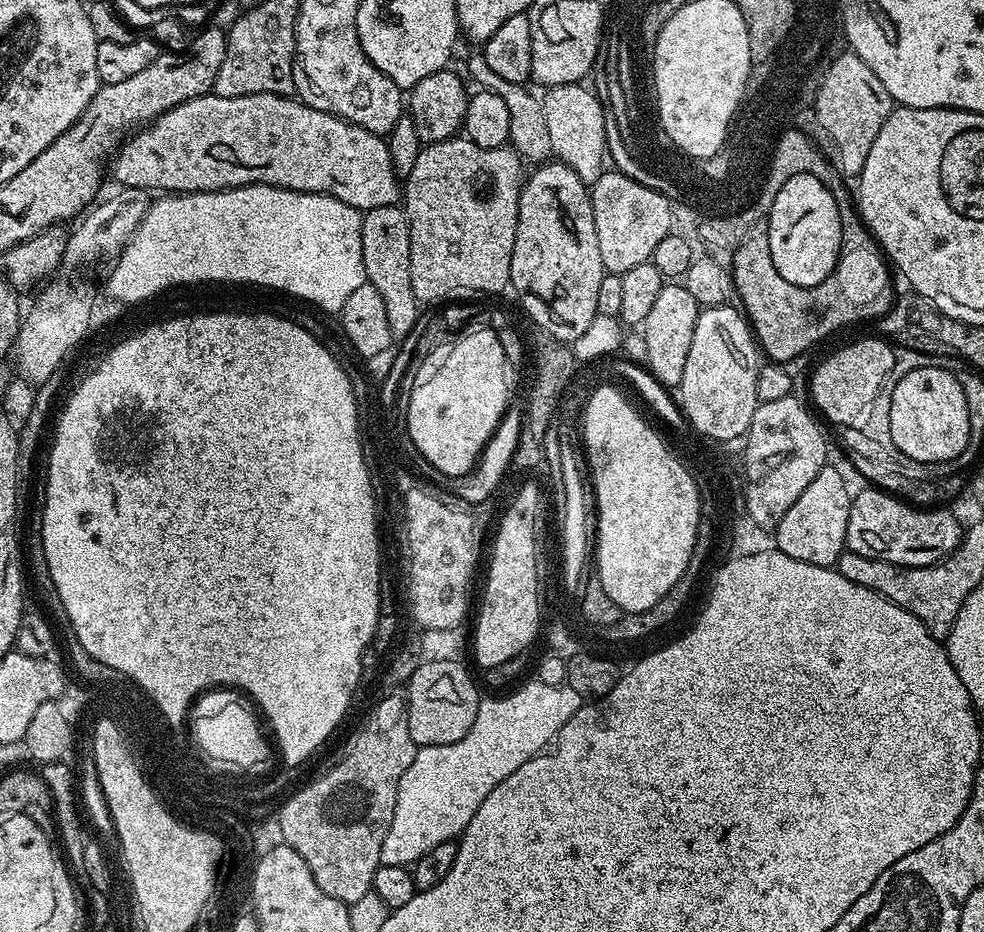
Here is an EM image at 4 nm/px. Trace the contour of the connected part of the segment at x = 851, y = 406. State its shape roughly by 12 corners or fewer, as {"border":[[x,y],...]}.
{"border":[[887,339],[856,340],[811,373],[830,425],[863,423],[897,375]]}

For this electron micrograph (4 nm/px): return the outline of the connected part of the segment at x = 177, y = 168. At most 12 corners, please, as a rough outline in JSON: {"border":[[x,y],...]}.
{"border":[[299,98],[182,102],[115,153],[152,194],[397,203],[385,137]]}

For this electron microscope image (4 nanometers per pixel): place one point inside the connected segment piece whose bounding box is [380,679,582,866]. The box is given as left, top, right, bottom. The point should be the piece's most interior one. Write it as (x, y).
(437, 796)

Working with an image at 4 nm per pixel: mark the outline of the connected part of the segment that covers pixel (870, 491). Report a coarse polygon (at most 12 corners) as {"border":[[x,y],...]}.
{"border":[[881,488],[852,496],[847,551],[937,564],[966,535],[944,506]]}

